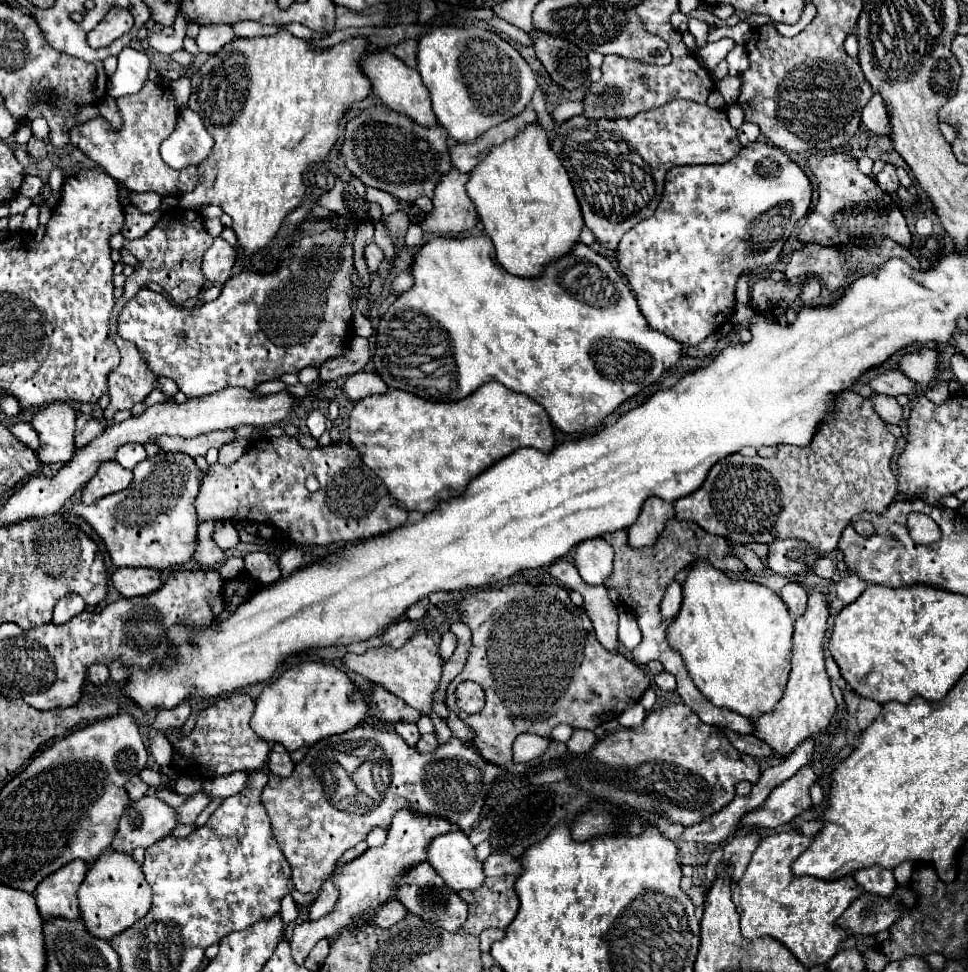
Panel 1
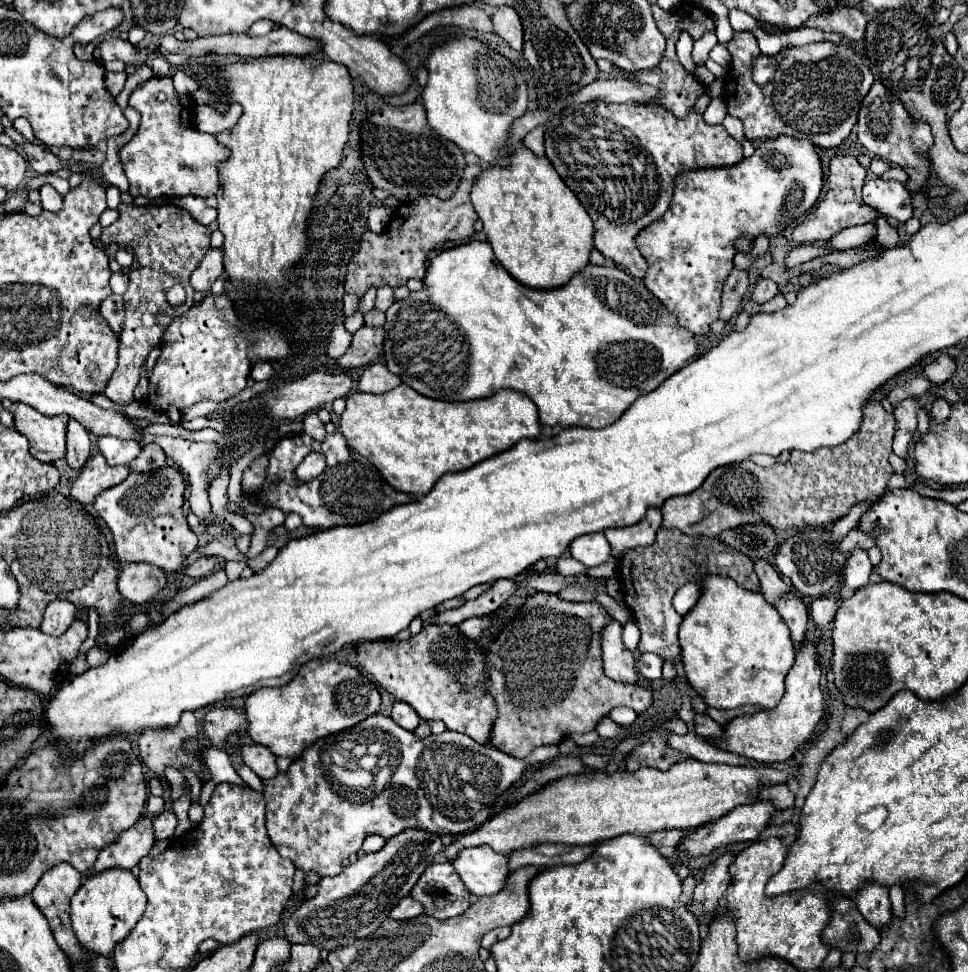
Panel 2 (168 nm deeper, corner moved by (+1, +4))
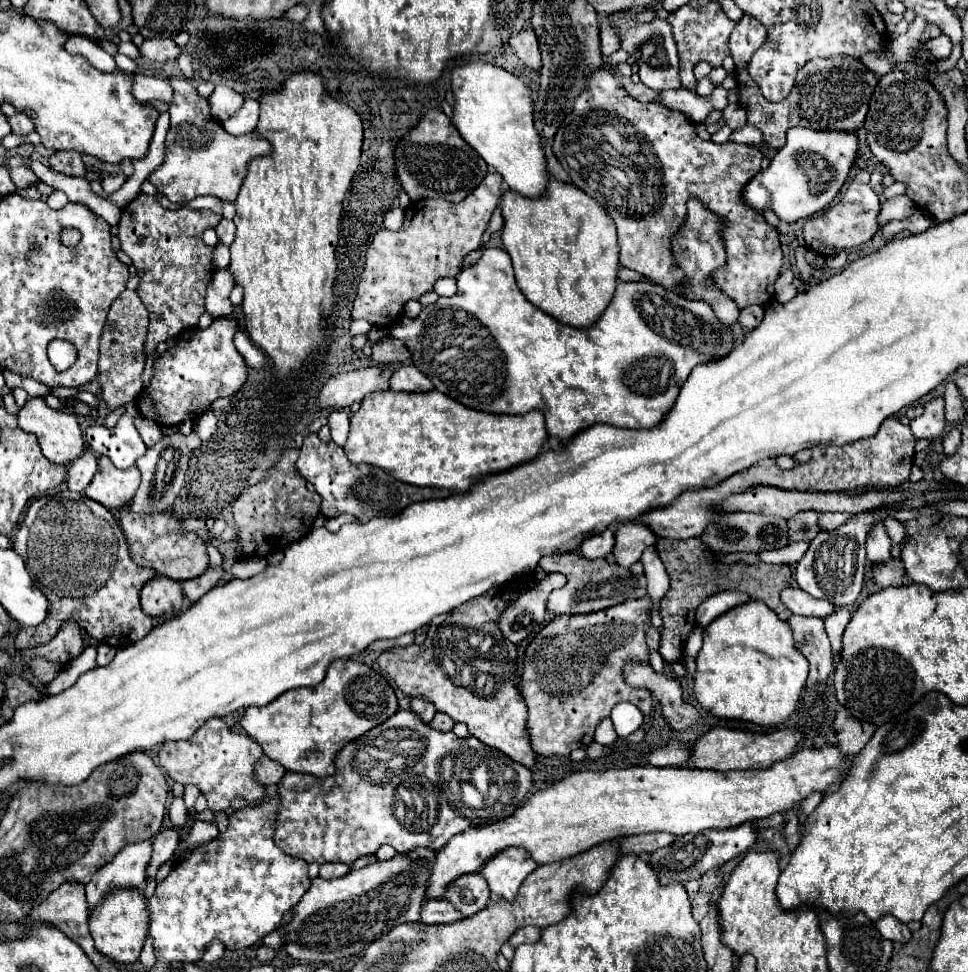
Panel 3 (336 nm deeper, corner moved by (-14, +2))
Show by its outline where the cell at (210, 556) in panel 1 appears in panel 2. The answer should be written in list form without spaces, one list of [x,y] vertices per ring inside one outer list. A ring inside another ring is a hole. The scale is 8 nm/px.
[[[203,555],[203,557],[199,557],[195,563],[191,563],[187,567],[185,575],[193,577],[193,579],[199,579],[199,577],[207,577],[215,569],[217,569],[217,559],[215,557],[209,557],[209,555]]]

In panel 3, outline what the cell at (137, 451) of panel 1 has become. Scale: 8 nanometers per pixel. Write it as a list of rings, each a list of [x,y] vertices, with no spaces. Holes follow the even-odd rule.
[[[136,401],[126,407],[126,413],[120,417],[114,429],[106,429],[104,425],[86,427],[86,443],[100,455],[110,457],[110,461],[118,469],[128,469],[136,463],[140,455],[144,455],[146,445],[134,427],[134,415],[138,413]]]

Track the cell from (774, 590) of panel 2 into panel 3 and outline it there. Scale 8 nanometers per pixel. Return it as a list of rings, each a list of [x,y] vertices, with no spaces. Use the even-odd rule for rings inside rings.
[[[788,587],[782,591],[782,603],[796,615],[808,615],[808,617],[820,617],[826,619],[836,611],[836,607],[826,599],[814,599],[800,587]]]

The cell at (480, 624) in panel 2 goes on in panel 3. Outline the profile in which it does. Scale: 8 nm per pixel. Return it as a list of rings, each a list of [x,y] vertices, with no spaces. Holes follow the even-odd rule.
[[[548,573],[538,585],[530,587],[520,595],[508,611],[500,617],[500,629],[504,637],[508,637],[512,643],[520,643],[526,637],[536,635],[542,629],[542,621],[546,623],[546,599],[552,589],[564,587],[566,579],[560,573]]]

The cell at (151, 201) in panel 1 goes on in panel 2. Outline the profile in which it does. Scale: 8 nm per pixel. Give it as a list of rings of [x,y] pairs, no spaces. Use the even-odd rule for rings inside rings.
[[[127,129],[125,133],[121,133],[121,135],[117,135],[117,137],[109,137],[109,139],[107,139],[107,159],[105,159],[103,167],[101,167],[105,179],[107,179],[111,185],[115,185],[121,193],[127,193],[127,191],[129,191],[129,183],[127,183],[127,177],[125,177],[125,173],[123,173],[123,169],[121,169],[117,149],[119,149],[121,145],[125,145],[133,135],[135,135],[135,133],[131,133],[131,131]]]

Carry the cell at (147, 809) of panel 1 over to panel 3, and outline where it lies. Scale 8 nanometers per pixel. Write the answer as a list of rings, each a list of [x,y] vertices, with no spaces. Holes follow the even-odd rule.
[[[150,841],[128,845],[112,859],[112,863],[100,867],[100,871],[96,871],[96,875],[92,877],[92,883],[86,885],[88,909],[100,905],[106,899],[108,891],[120,887],[144,889],[144,871],[152,855],[150,849]]]

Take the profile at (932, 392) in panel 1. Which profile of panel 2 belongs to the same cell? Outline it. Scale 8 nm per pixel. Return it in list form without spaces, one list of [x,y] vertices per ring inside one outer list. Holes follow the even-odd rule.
[[[935,399],[933,401],[933,405],[931,405],[931,417],[933,417],[933,421],[937,421],[937,423],[941,423],[941,421],[945,421],[947,417],[949,417],[949,411],[951,411],[951,405],[945,401],[945,399]]]

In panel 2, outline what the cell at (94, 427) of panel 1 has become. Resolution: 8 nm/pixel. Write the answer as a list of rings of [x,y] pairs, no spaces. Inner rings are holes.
[[[69,421],[67,427],[67,463],[73,469],[81,469],[85,465],[85,461],[89,459],[89,451],[91,451],[91,439],[89,439],[89,431],[83,429],[81,423],[77,421]]]

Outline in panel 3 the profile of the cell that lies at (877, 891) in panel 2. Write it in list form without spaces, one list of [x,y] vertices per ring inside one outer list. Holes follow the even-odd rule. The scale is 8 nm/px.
[[[882,917],[878,923],[876,923],[876,929],[880,931],[880,935],[884,935],[884,939],[890,939],[890,941],[898,941],[898,943],[908,943],[910,941],[910,929],[898,919],[894,917]]]

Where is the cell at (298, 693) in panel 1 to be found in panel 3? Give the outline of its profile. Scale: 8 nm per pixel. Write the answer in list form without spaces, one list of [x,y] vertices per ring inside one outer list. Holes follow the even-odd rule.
[[[336,659],[330,663],[322,683],[286,691],[264,707],[248,707],[240,725],[262,747],[264,755],[278,761],[286,771],[330,777],[336,773],[334,759],[338,751],[396,711],[394,689],[378,671],[360,661]]]

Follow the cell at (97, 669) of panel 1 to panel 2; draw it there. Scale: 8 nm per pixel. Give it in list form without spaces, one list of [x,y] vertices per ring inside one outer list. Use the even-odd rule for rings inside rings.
[[[93,647],[93,649],[87,651],[87,663],[89,663],[89,667],[105,665],[107,659],[109,659],[109,653],[103,651],[103,649],[99,649],[99,647]]]

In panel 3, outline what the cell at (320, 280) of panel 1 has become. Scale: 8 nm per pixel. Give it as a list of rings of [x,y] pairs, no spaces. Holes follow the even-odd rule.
[[[214,319],[206,329],[190,329],[178,343],[154,361],[150,385],[138,395],[138,411],[164,427],[174,427],[184,421],[194,421],[206,413],[220,397],[234,395],[246,381],[248,367],[234,347],[234,333],[238,331],[232,319]]]

